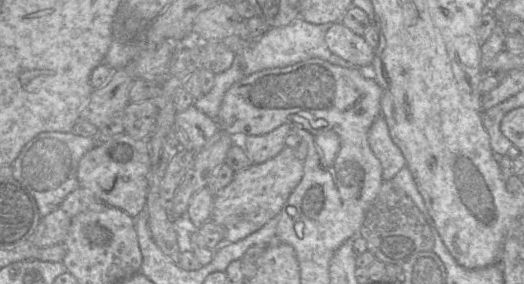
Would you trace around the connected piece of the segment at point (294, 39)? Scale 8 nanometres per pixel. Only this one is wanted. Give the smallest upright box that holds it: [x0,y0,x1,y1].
[193,17,354,119]

